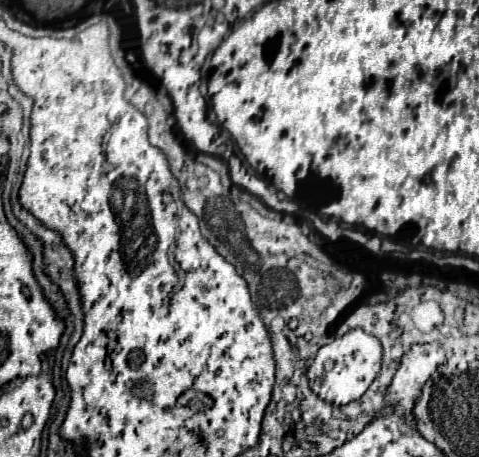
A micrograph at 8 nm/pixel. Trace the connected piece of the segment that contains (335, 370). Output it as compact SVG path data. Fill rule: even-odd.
M361 328L349 330L345 336L335 338L331 344L325 344L317 350L311 366L307 368L309 388L321 400L325 400L333 406L349 404L349 402L361 398L367 392L371 382L379 374L381 356L383 356L383 348L381 348L381 342L375 336L363 332ZM327 362L331 362L331 368L327 368Z

